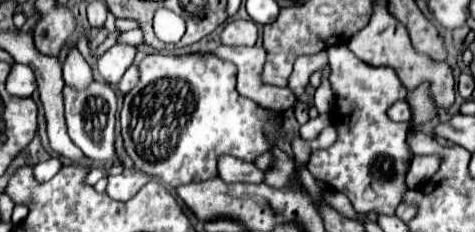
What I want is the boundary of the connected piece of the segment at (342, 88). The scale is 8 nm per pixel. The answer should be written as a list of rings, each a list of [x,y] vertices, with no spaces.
[[[335,45],[327,47],[329,65],[331,65],[331,91],[335,95],[335,113],[331,111],[331,119],[337,129],[337,141],[323,151],[313,151],[311,159],[307,163],[307,169],[311,175],[319,181],[329,183],[335,191],[341,191],[349,197],[351,205],[357,213],[383,213],[383,215],[395,215],[397,205],[401,203],[401,197],[405,193],[405,175],[409,171],[409,147],[405,143],[405,123],[395,123],[387,117],[387,109],[398,100],[404,100],[407,90],[395,71],[391,67],[373,67],[357,59],[347,45]]]

